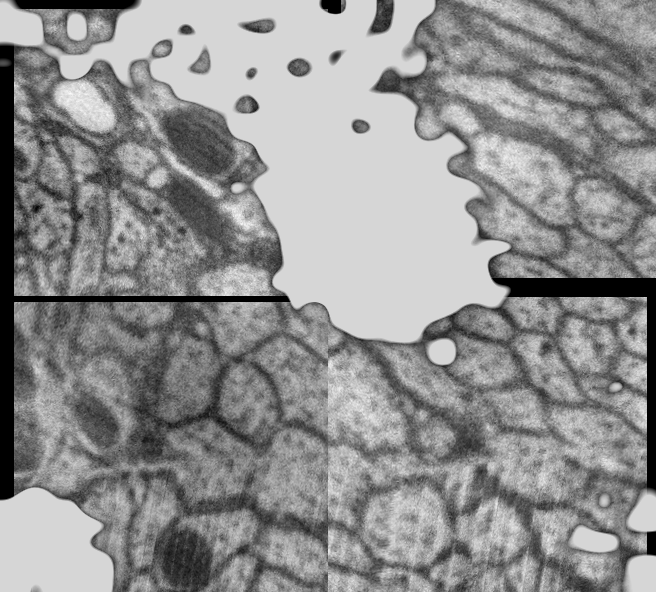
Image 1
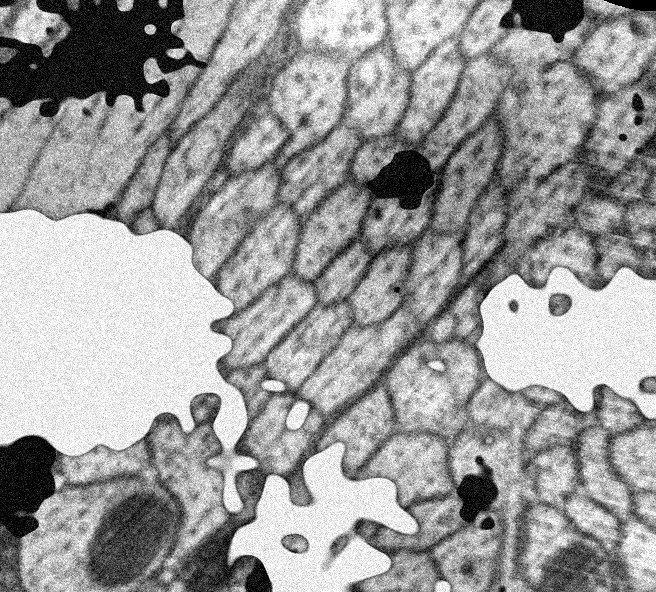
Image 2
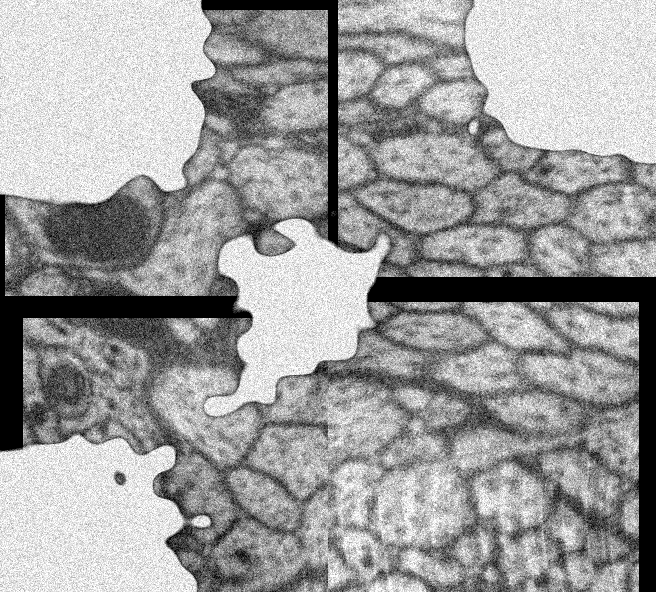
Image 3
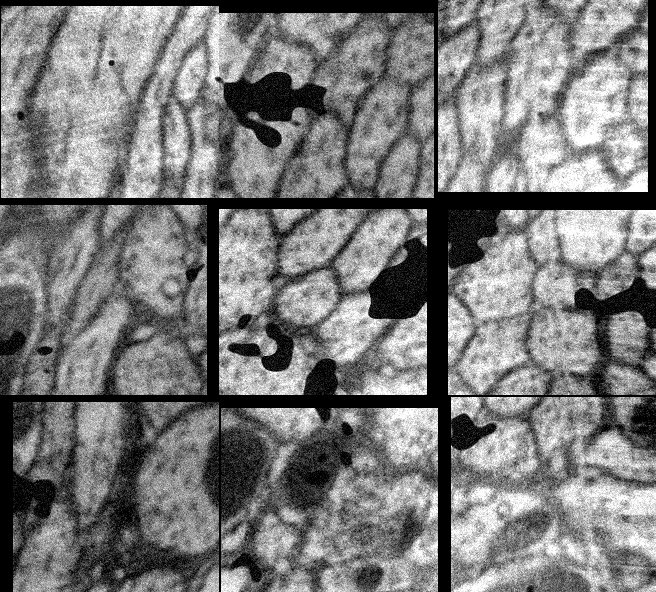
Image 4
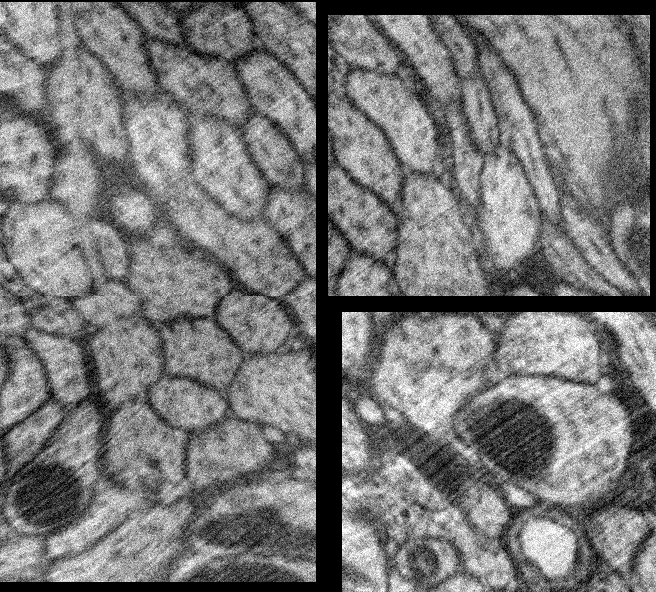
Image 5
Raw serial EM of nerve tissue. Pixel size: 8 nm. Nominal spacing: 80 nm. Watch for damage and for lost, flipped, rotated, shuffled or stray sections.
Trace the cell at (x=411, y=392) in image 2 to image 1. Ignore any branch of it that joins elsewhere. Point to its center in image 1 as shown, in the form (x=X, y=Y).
(x=356, y=400)

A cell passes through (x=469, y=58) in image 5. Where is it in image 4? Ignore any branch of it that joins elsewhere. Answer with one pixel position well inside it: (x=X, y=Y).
(x=188, y=84)

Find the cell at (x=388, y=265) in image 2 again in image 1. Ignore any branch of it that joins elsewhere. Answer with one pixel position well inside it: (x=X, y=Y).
(x=483, y=364)

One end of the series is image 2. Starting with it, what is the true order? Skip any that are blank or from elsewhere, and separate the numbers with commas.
2, 3, 5, 4, 1

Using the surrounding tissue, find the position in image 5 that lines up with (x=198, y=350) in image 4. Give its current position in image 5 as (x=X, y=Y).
(x=482, y=323)

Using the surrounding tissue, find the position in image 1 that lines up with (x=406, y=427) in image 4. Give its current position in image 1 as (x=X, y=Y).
(x=215, y=282)

